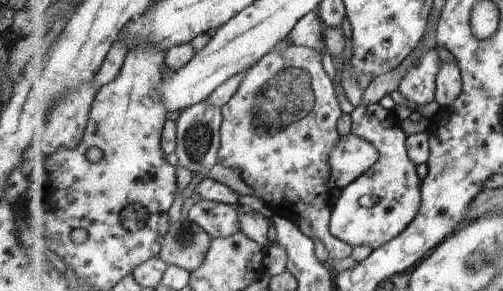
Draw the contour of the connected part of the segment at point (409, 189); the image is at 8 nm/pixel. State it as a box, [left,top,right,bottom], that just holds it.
[331,104,423,249]

